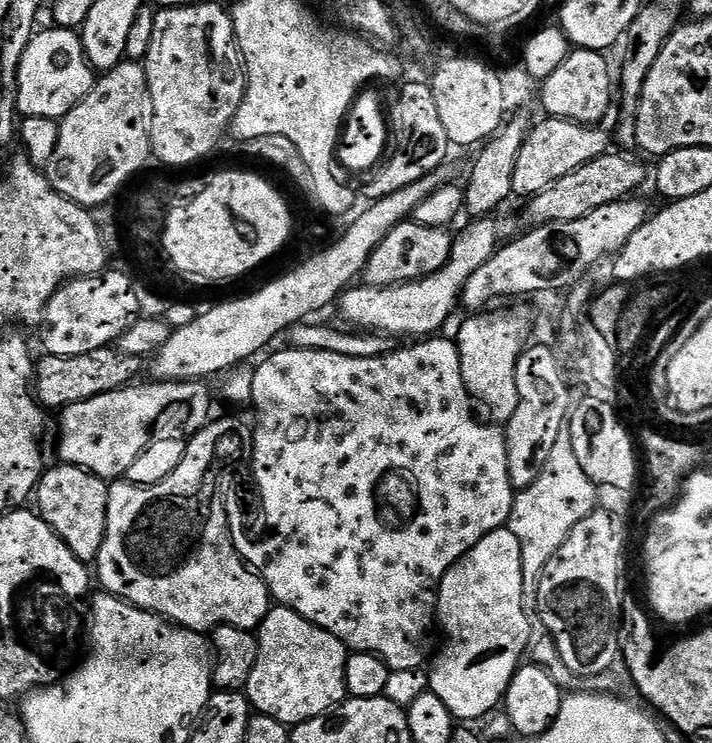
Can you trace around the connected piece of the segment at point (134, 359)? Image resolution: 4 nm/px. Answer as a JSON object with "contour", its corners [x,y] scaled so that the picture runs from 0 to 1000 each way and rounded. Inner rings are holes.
{"contour":[[[163,466],[139,468],[104,482],[63,478],[60,483],[48,495],[48,532],[67,552],[88,552],[101,544],[138,536],[138,530],[154,530],[167,522],[181,521],[195,507],[191,505],[199,490],[198,480],[171,476]]]}

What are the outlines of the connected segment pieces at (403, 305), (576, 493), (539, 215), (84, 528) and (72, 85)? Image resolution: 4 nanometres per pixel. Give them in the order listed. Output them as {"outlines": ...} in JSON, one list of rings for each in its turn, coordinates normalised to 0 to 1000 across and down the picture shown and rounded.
{"outlines":[[[[669,293],[657,300],[663,301],[654,303],[647,310],[646,318],[643,312],[643,316],[636,322],[635,341],[626,353],[626,358],[621,358],[621,363],[615,363],[591,377],[577,377],[569,382],[555,382],[541,388],[518,388],[515,385],[504,385],[506,388],[500,388],[501,385],[490,386],[475,404],[475,416],[478,415],[479,423],[483,424],[485,433],[482,432],[482,435],[500,444],[532,447],[552,455],[560,455],[560,452],[601,455],[612,450],[607,447],[615,445],[633,428],[635,419],[643,415],[646,397],[660,374],[660,369],[666,369],[666,363],[673,363],[676,358],[683,358],[683,353],[688,353],[688,347],[695,343],[698,334],[702,332],[709,322],[708,307],[697,297],[697,293]]],[[[799,561],[788,569],[788,580],[768,616],[767,627],[757,635],[751,649],[721,669],[718,694],[711,707],[733,738],[733,821],[737,822],[737,833],[744,844],[743,873],[751,869],[758,852],[764,849],[764,838],[754,821],[754,789],[764,764],[772,751],[781,748],[806,708],[834,689],[843,676],[840,654],[808,615],[802,594],[802,565]]],[[[855,202],[847,205],[840,213],[823,218],[823,223],[812,223],[812,229],[801,229],[795,240],[784,240],[767,256],[761,256],[754,264],[746,265],[740,271],[742,281],[736,285],[737,303],[751,304],[756,301],[771,301],[772,299],[806,299],[806,293],[823,293],[823,288],[834,288],[846,277],[857,277],[869,269],[881,269],[904,248],[904,241],[912,241],[913,226],[909,226],[900,211],[888,202]]],[[[79,622],[74,630],[72,626],[51,653],[48,678],[52,678],[53,692],[117,759],[128,760],[135,755],[149,724],[152,653],[153,647],[132,639],[125,630],[88,622]]],[[[72,36],[63,43],[52,42],[31,74],[24,143],[29,157],[52,156],[83,164],[104,148],[104,143],[110,143],[110,137],[115,137],[115,132],[121,132],[121,127],[126,127],[132,93],[121,78],[111,42]]]]}

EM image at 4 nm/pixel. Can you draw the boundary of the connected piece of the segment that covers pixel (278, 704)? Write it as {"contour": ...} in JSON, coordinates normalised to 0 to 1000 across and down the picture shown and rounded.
{"contour":[[[378,817],[362,847],[362,891],[346,927],[350,949],[364,962],[414,977],[459,964],[489,937],[486,891],[492,878],[469,853],[441,843],[413,821]]]}

